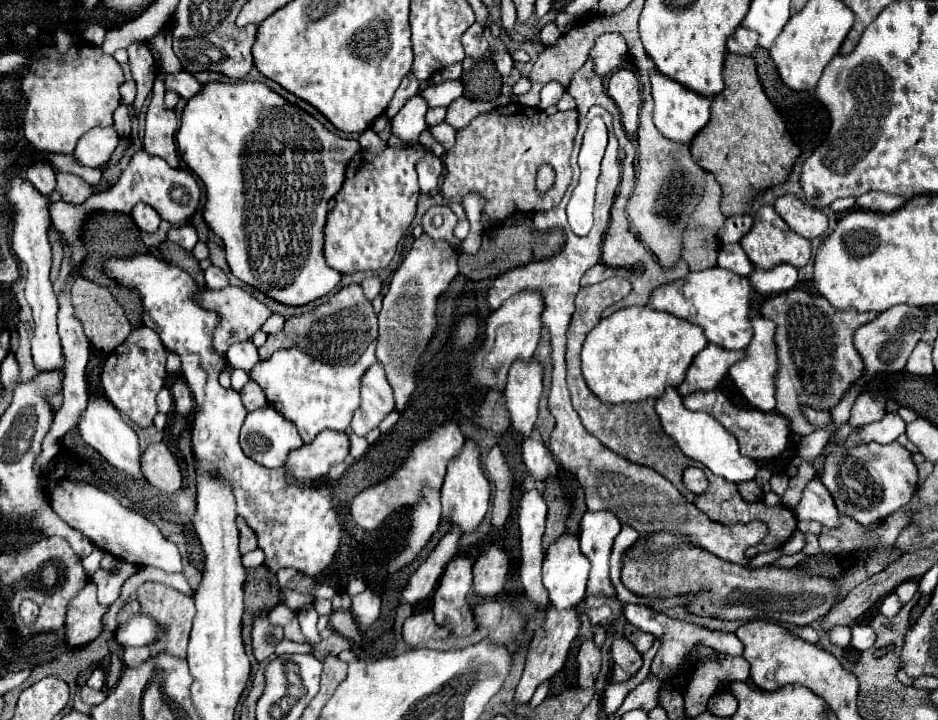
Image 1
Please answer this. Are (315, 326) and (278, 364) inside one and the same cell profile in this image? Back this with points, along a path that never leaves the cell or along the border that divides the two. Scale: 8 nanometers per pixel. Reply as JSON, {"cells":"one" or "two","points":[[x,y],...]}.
{"cells":"two","points":[[260,360],[270,359],[271,355],[274,355],[277,351],[296,347],[298,350],[303,351],[304,354],[310,355],[313,359],[332,366]]}

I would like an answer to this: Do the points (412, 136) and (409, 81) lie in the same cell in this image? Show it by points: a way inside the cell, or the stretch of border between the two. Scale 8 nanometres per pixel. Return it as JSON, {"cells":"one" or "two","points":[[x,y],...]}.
{"cells":"two","points":[[390,120],[395,117],[399,109],[413,95],[421,92]]}

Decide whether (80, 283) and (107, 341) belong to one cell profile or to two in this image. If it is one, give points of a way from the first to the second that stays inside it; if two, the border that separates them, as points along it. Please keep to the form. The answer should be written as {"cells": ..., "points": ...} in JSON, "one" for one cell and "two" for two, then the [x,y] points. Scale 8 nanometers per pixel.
{"cells":"one","points":[[89,304]]}

